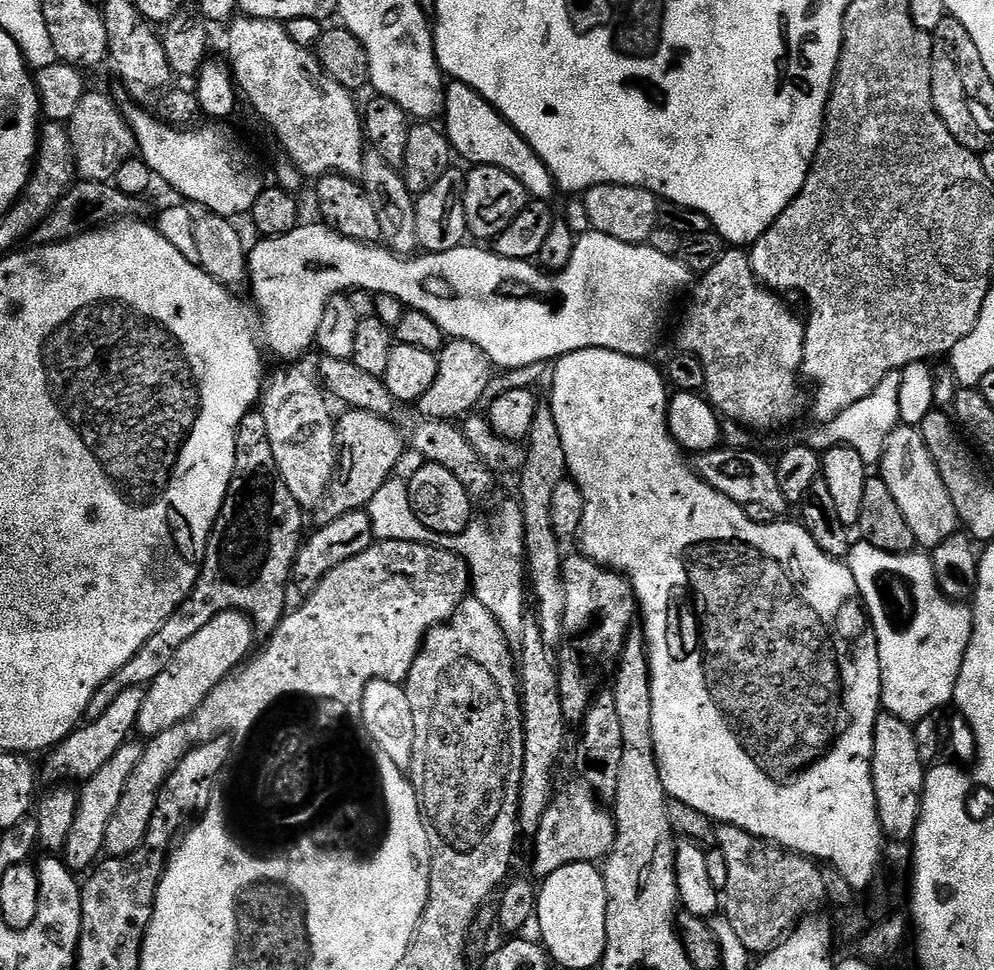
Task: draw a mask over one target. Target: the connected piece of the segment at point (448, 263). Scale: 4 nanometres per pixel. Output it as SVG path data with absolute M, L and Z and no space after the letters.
M323 222L315 223L301 223L294 230L290 230L290 234L257 239L257 244L253 248L251 245L250 251L248 252L248 275L250 277L250 285L252 284L252 296L256 299L256 304L260 307L261 314L264 315L264 340L268 343L268 348L274 355L288 360L284 362L295 361L292 360L295 356L300 356L308 347L310 349L313 347L316 335L318 334L318 326L322 326L322 314L326 310L329 298L331 296L347 294L354 288L361 288L373 294L394 294L394 298L398 298L404 303L405 309L413 308L419 312L425 312L430 318L434 318L434 322L438 322L438 326L444 331L445 337L474 342L474 346L481 348L491 358L493 365L497 369L528 368L531 364L542 363L543 360L555 362L561 356L565 356L571 352L577 352L583 348L605 348L611 352L621 352L627 356L644 358L649 355L647 352L655 346L656 339L660 336L660 304L664 308L670 307L672 299L679 294L680 288L686 287L685 289L687 289L694 280L693 273L689 272L687 266L677 259L677 257L658 254L658 250L654 250L643 244L623 244L601 232L588 231L584 235L581 235L576 240L576 249L572 252L570 262L565 268L553 274L537 266L535 263L526 260L502 258L494 250L488 249L487 252L484 249L487 247L484 246L476 246L480 248L461 246L454 250L446 250L445 252L430 252L417 255L415 258L405 258L396 255L395 252L389 252L387 248L377 246L375 243L346 238L342 234L335 232L333 228L329 228Z

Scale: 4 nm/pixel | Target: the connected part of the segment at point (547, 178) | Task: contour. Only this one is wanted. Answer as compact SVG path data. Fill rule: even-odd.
M451 81L445 87L443 120L445 136L459 159L461 157L472 166L498 166L518 178L533 199L545 202L550 200L550 191L555 190L556 183L548 167L529 143L518 134L516 128L510 126L508 120L472 87L456 81Z

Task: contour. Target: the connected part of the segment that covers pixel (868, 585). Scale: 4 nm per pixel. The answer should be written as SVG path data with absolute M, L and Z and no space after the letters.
M863 542L853 543L852 549L848 551L846 563L848 569L854 574L854 582L858 582L858 590L860 591L860 599L864 601L864 611L867 612L870 621L870 627L878 642L878 654L880 655L880 699L882 708L887 715L897 716L909 722L915 722L938 712L947 709L947 704L953 703L956 695L956 683L958 682L958 674L962 670L962 662L966 650L970 646L970 638L972 637L972 609L967 603L953 602L946 599L940 593L940 587L936 584L934 578L934 570L932 569L932 561L927 555L921 554L919 551L913 550L904 553L903 556L895 556L892 552L886 550L878 550L874 546Z

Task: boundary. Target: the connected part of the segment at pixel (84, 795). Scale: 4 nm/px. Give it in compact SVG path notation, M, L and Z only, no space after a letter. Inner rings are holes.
M136 743L123 744L118 754L114 754L114 758L110 758L110 762L106 762L106 766L102 766L102 770L94 774L94 778L83 781L79 789L78 814L74 814L74 826L70 826L70 834L62 849L64 860L73 868L69 868L73 873L81 874L80 872L84 871L87 873L101 859L106 842L106 825L109 824L110 817L122 799L126 781L130 778L130 774L134 774L134 766L138 766L138 758L142 758L144 744Z

